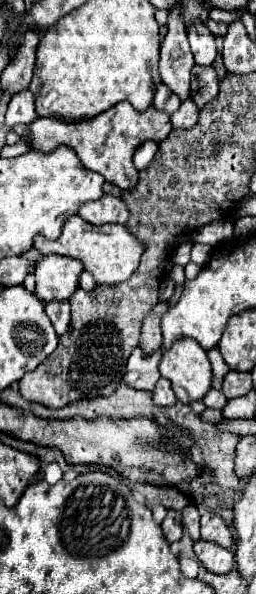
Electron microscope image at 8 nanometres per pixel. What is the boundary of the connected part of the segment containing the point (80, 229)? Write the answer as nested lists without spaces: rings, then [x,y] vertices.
[[[79,216],[71,218],[65,224],[63,238],[47,240],[43,234],[37,234],[33,246],[41,254],[59,254],[59,256],[67,256],[67,258],[79,260],[85,266],[85,270],[95,278],[97,284],[119,284],[119,282],[125,282],[133,274],[133,270],[137,268],[139,258],[143,254],[143,246],[135,240],[135,236],[131,236],[127,232],[127,228],[123,224],[93,226],[93,224],[85,222],[85,220],[81,220]]]

